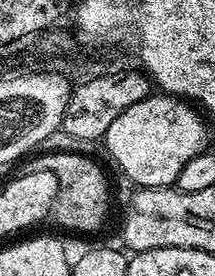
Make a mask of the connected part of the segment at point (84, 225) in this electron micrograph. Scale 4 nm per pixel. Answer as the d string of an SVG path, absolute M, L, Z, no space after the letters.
M49 152L46 156L33 154L20 165L20 174L35 174L47 170L57 179L57 197L51 213L52 223L69 232L97 232L109 216L109 180L105 172L89 156L77 152Z

